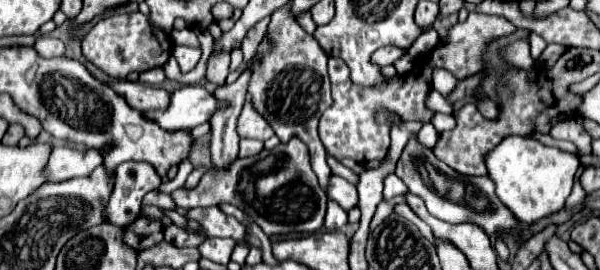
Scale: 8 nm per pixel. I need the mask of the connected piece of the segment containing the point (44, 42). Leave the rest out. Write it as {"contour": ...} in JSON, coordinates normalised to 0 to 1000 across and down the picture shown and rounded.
{"contour":[[[63,130],[53,174],[70,211],[100,211],[100,204],[107,204],[107,159],[100,144],[90,144],[90,137]]]}

